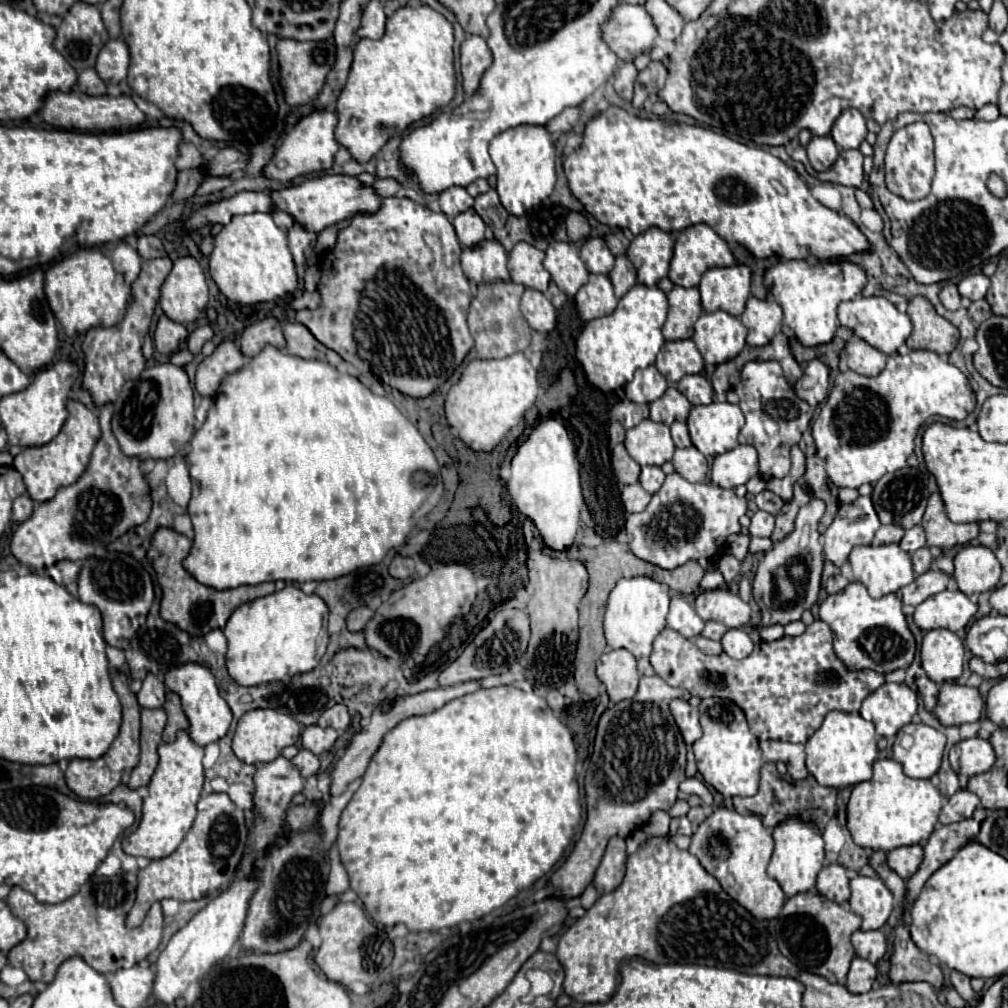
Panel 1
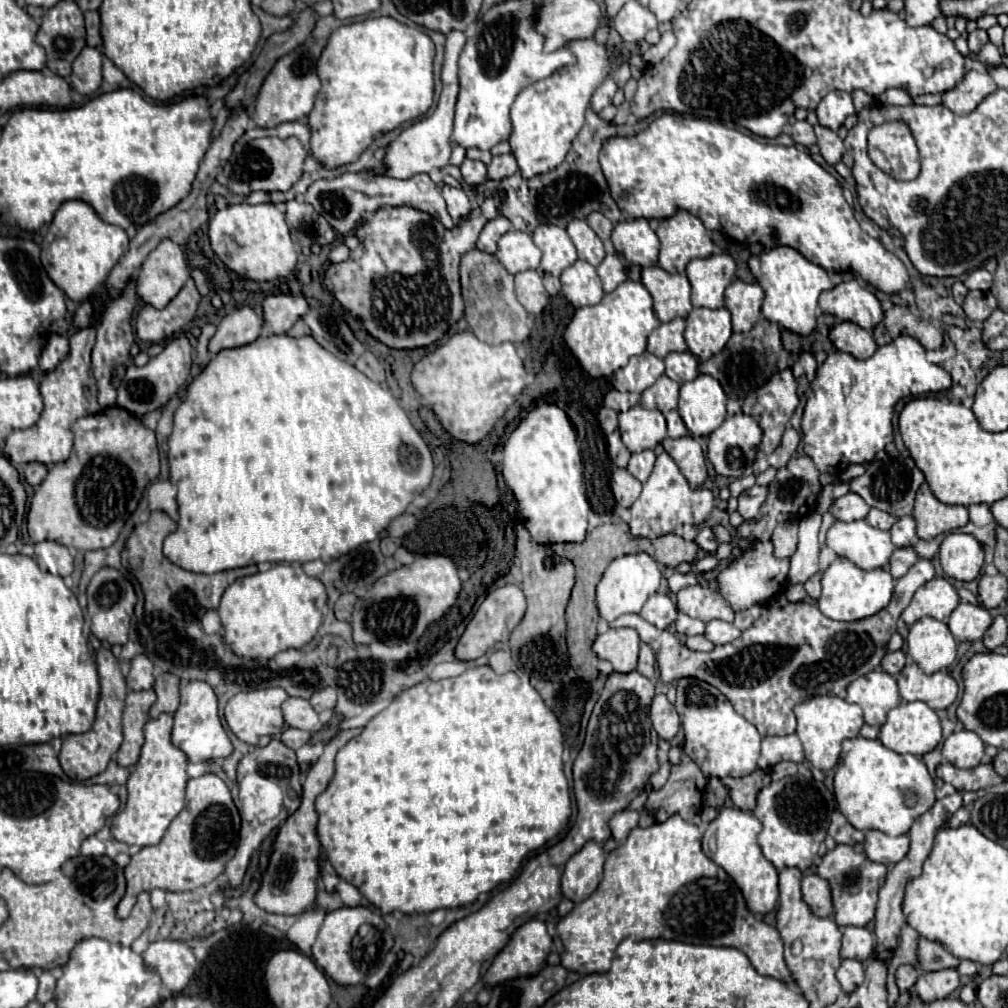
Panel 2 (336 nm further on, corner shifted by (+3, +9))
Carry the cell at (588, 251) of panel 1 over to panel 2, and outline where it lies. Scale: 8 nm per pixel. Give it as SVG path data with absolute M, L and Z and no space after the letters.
M571 220L567 232L579 252L579 258L587 260L591 266L599 266L605 258L605 248L599 236L591 230L591 226L585 220Z

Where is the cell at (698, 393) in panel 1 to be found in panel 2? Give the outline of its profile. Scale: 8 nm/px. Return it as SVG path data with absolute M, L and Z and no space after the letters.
M671 352L665 358L665 374L679 384L695 380L699 376L699 362L691 352Z

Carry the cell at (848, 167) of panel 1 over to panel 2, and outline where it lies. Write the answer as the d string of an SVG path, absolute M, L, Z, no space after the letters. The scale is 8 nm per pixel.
M815 126L815 134L817 134L817 146L821 150L821 156L825 158L827 164L835 166L837 162L841 162L841 156L845 154L845 144L843 140L837 136L837 132L823 128L823 126Z

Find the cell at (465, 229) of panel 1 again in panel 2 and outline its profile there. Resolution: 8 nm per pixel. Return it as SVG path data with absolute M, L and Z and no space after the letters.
M443 186L443 198L447 202L447 210L451 214L451 218L455 222L463 220L469 212L471 212L471 204L469 204L469 198L467 194L461 190L461 188L453 188L453 186Z

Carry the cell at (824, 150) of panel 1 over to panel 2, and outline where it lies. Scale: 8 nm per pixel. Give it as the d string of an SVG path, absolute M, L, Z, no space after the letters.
M801 120L801 122L795 122L793 124L791 138L795 140L795 144L801 144L805 148L809 148L809 146L813 146L817 142L815 132L813 132L813 126L807 120Z

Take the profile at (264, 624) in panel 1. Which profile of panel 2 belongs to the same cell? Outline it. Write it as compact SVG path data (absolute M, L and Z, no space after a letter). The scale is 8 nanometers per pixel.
M273 564L267 572L257 572L235 580L217 608L225 628L225 642L241 658L273 658L281 650L307 646L321 626L321 610L327 592L321 580L303 572L301 564Z

